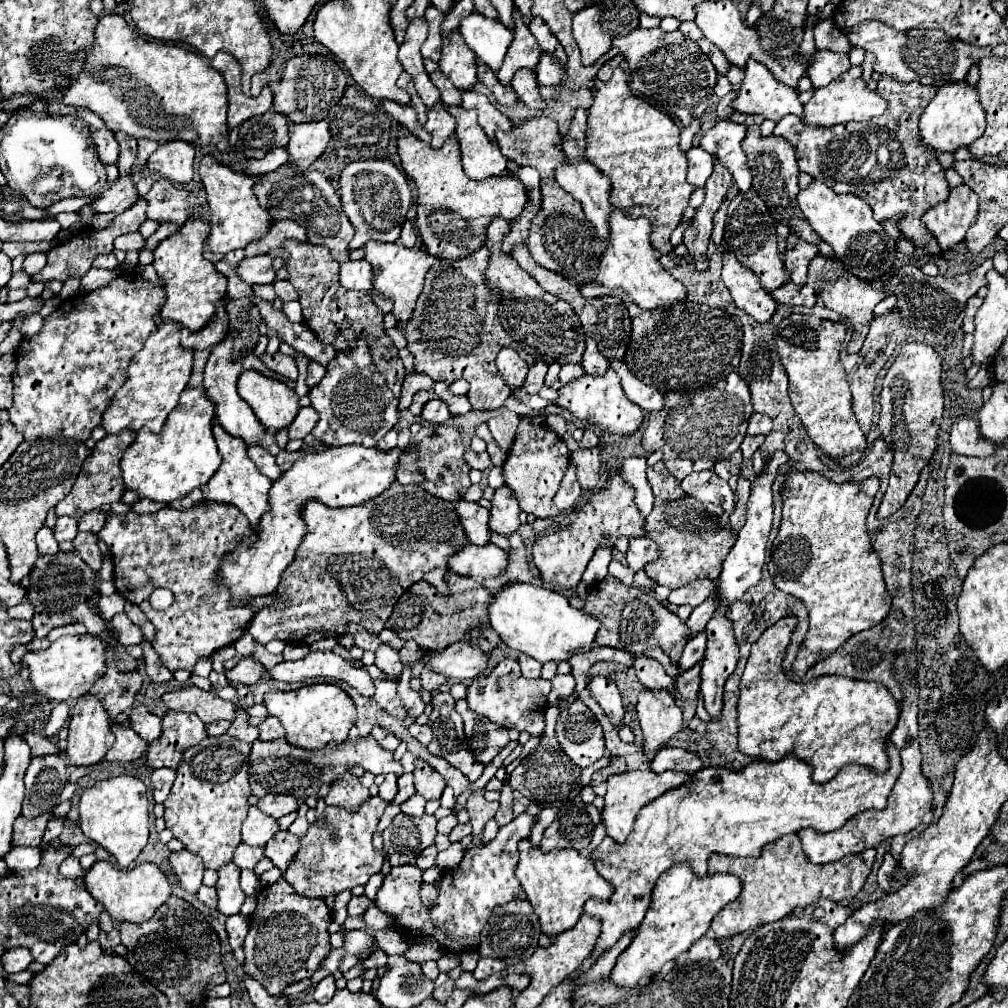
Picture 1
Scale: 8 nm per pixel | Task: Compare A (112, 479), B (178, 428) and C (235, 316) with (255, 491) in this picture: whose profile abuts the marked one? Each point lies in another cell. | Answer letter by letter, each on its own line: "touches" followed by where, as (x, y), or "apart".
A: apart
B: touches (217, 450)
C: touches (229, 432)

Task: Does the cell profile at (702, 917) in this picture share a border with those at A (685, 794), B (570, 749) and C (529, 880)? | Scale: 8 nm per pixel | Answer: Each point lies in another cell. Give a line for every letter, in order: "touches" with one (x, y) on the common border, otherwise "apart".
A: touches (657, 879)
B: apart
C: apart

